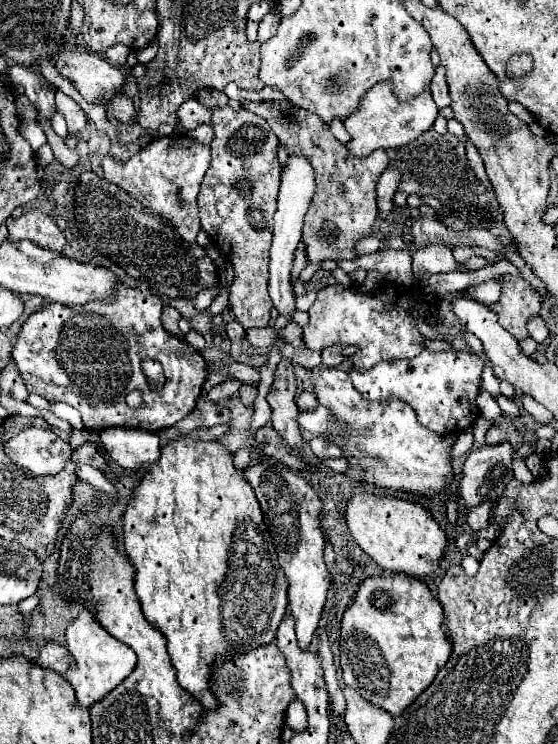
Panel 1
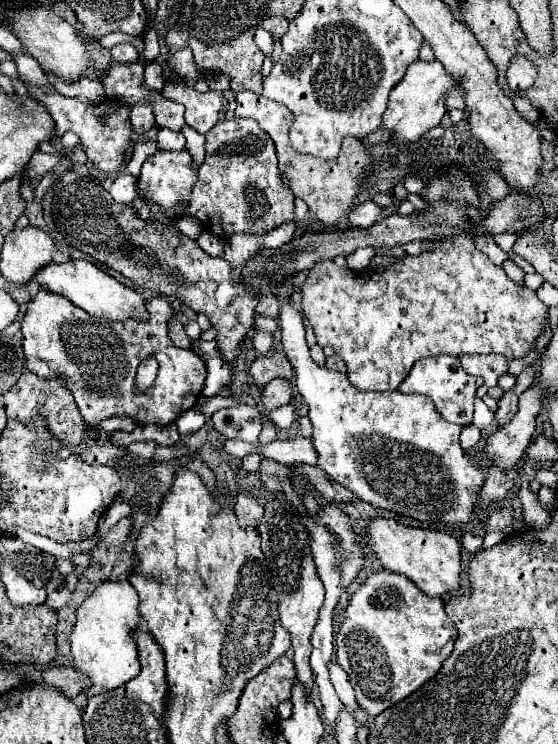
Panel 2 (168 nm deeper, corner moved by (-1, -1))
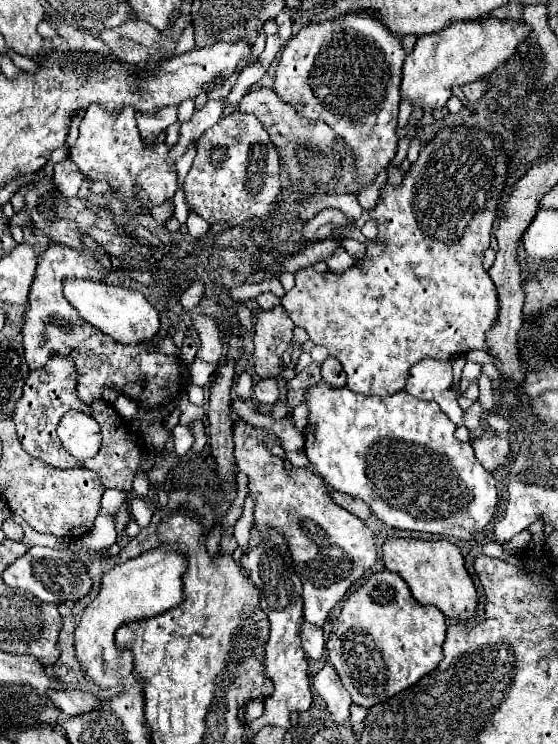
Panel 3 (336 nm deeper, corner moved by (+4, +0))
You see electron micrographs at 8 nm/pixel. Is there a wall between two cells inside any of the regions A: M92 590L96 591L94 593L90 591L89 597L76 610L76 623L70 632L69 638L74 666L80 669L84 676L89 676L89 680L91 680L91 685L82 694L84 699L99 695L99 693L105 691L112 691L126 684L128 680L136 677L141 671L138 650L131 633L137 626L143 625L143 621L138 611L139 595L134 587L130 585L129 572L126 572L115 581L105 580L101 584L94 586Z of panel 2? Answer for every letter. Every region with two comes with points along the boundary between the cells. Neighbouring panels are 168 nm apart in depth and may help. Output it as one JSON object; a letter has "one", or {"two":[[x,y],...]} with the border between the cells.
{"A":"one"}

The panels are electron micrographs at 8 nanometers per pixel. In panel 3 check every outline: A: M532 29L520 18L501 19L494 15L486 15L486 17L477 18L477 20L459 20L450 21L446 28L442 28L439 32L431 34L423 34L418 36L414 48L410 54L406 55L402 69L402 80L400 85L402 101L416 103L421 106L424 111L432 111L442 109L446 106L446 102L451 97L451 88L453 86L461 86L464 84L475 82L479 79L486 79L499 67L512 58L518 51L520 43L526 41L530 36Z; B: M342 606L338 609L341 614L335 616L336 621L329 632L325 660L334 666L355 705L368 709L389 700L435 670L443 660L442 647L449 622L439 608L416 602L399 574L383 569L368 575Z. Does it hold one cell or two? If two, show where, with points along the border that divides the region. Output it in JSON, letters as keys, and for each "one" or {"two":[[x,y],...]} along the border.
{"A":"one","B":"one"}

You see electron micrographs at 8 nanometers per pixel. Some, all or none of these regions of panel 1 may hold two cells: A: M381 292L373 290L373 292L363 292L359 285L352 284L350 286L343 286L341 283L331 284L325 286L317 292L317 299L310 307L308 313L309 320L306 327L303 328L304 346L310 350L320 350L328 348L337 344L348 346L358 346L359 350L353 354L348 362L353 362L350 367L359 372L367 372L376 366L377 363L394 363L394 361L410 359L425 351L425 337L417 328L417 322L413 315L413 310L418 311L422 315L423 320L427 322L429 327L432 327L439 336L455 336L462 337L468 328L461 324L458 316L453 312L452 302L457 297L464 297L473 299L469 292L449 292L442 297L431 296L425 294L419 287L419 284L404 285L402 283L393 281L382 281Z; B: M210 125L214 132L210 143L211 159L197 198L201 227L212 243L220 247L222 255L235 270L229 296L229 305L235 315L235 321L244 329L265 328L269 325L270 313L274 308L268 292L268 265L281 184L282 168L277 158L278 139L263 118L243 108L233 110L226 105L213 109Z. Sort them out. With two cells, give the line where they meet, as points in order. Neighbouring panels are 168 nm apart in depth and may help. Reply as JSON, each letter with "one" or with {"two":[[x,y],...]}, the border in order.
{"A":"one","B":"one"}

